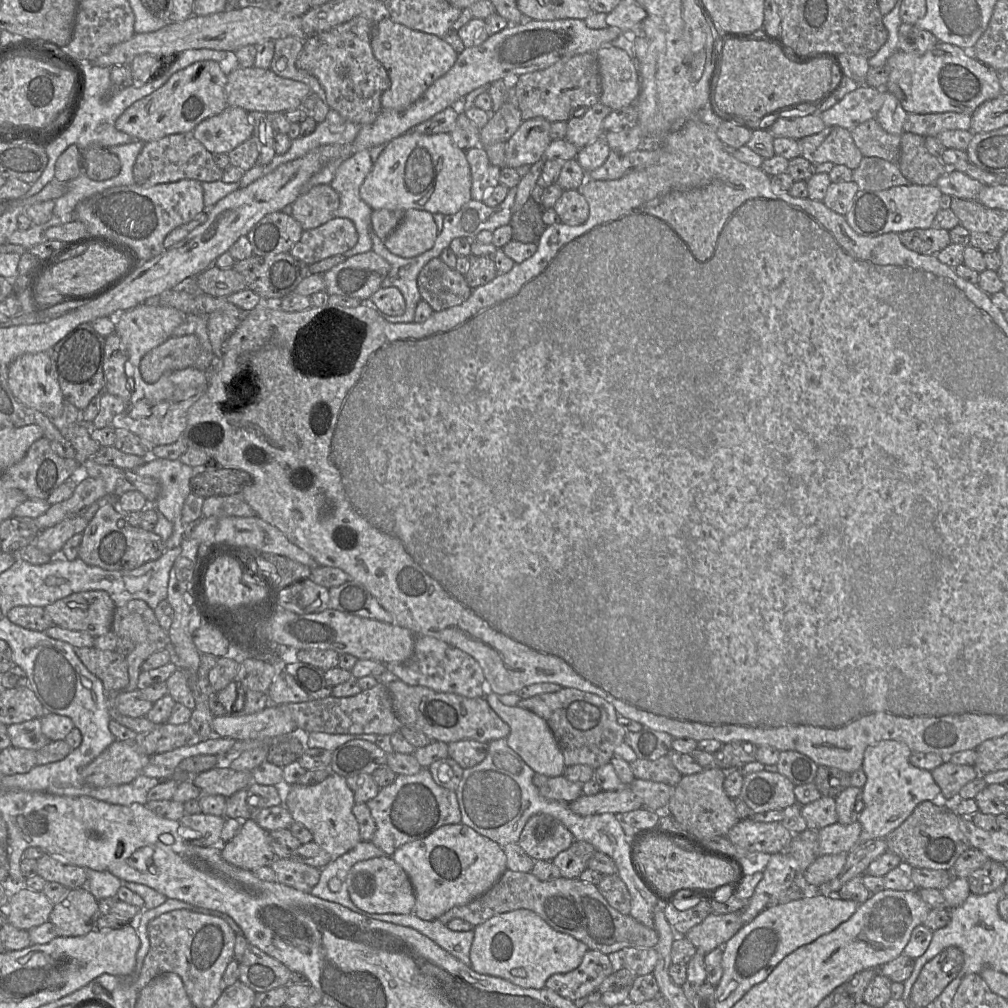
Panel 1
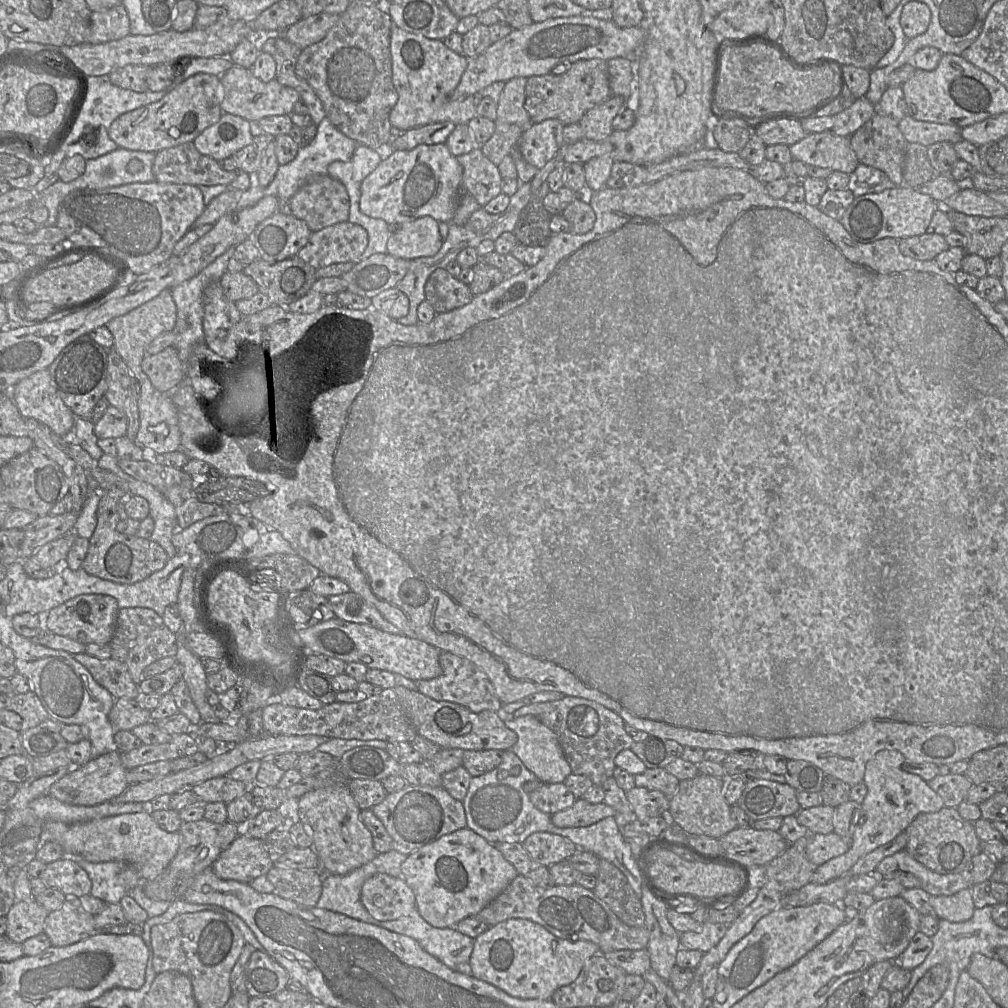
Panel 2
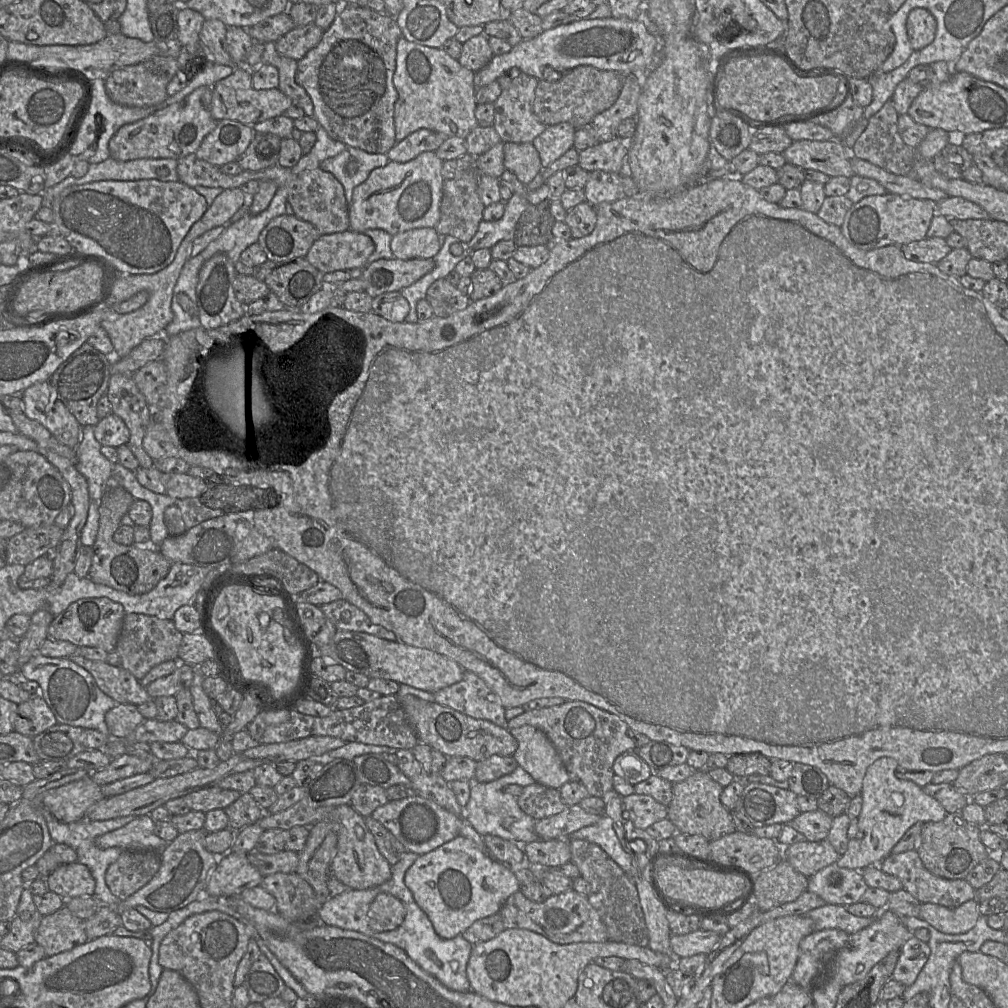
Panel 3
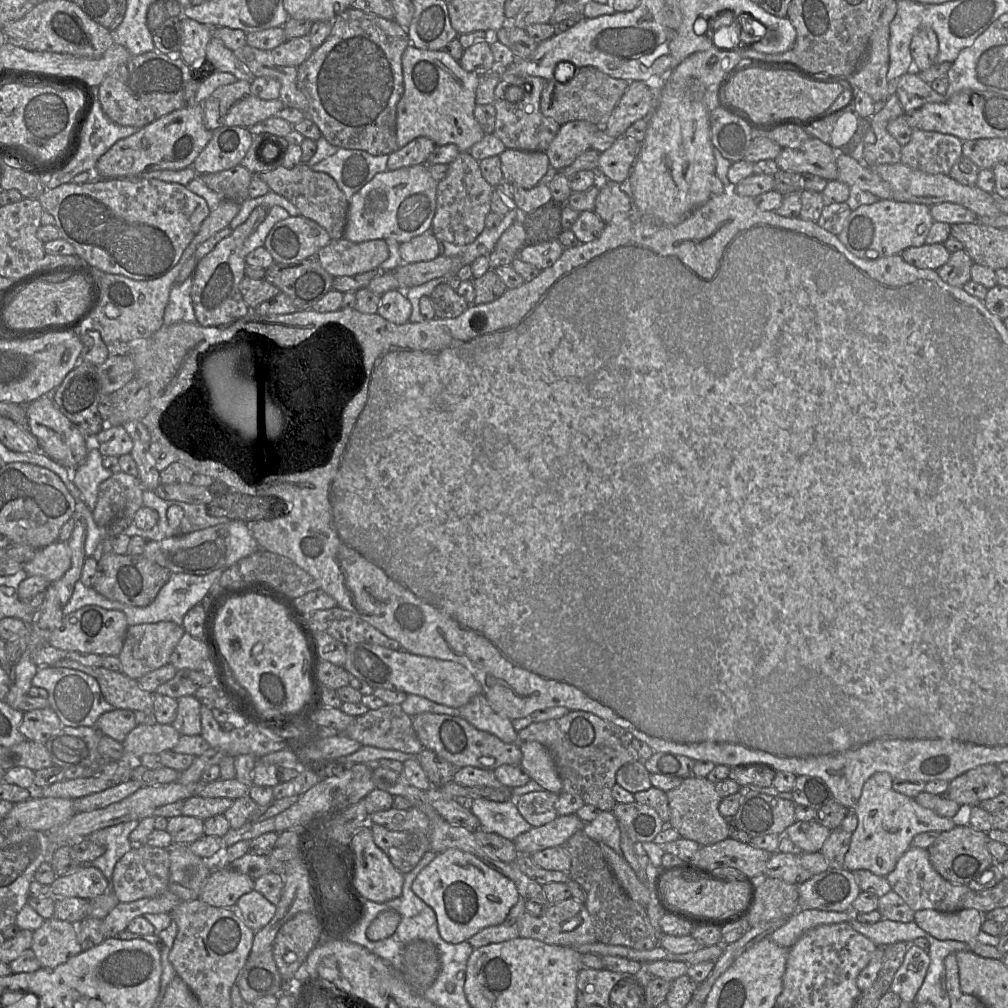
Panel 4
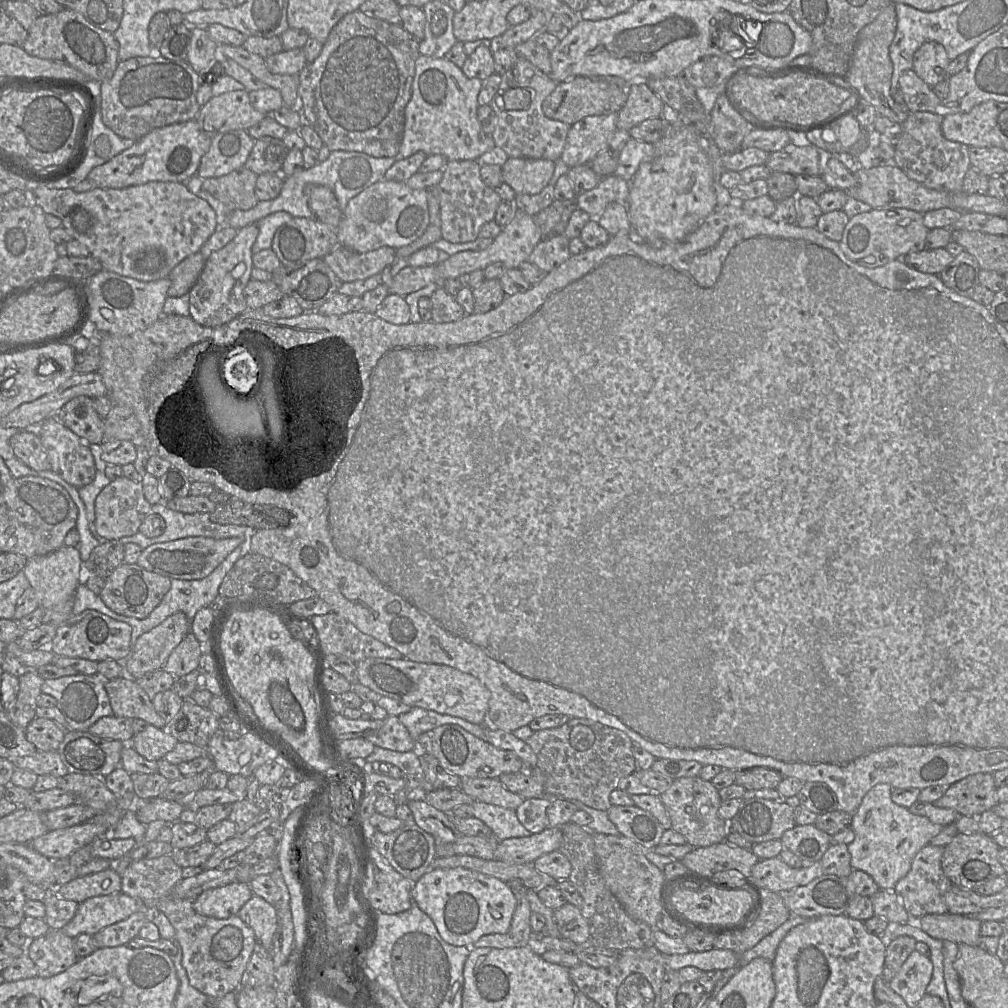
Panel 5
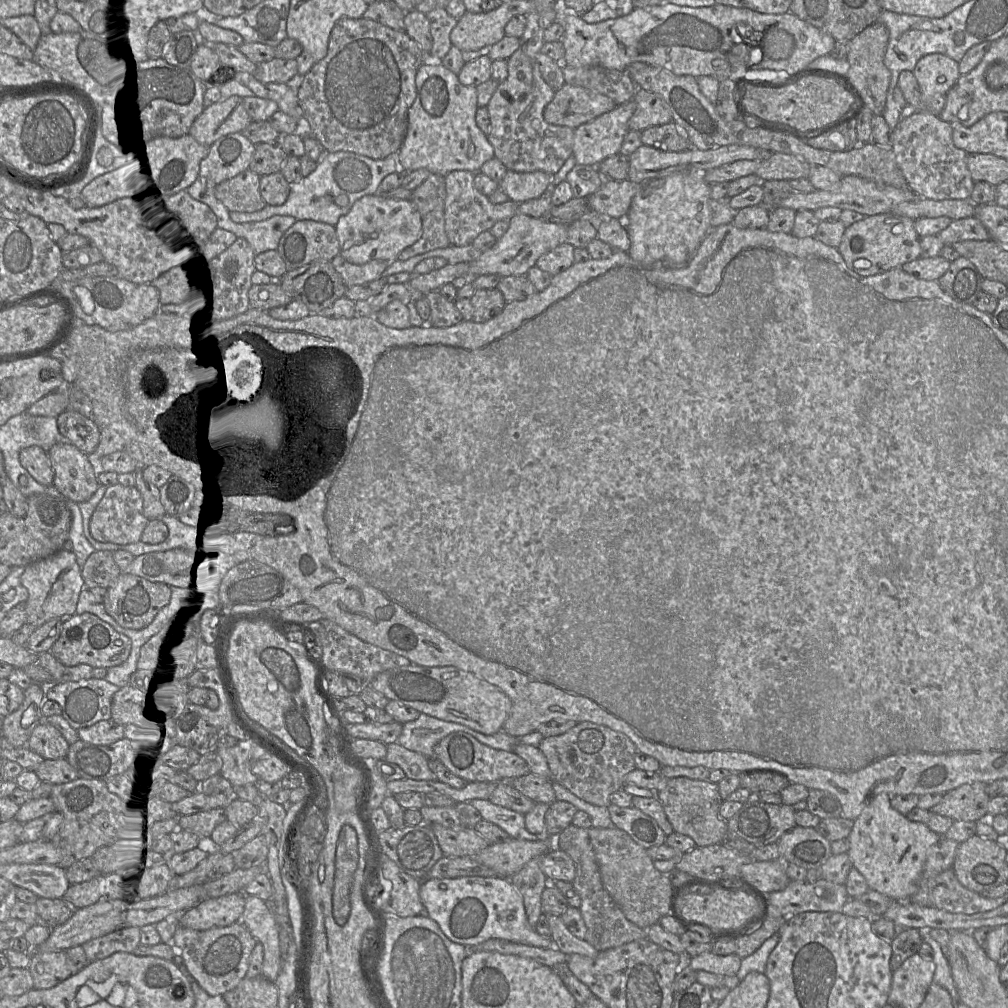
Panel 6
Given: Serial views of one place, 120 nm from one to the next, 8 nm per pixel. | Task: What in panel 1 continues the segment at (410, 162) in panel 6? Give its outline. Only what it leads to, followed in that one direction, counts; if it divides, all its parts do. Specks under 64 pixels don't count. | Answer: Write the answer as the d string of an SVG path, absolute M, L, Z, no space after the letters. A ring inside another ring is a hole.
M381 15L374 27L371 47L375 58L385 67L391 86L381 96L382 109L403 110L455 64L458 53L442 38L410 29Z

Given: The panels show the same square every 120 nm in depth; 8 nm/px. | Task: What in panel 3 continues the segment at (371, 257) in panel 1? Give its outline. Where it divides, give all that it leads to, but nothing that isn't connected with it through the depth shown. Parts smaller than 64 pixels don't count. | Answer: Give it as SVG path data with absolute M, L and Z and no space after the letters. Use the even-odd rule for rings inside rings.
M380 259L371 263L360 279L372 298L412 285L434 269L433 259Z

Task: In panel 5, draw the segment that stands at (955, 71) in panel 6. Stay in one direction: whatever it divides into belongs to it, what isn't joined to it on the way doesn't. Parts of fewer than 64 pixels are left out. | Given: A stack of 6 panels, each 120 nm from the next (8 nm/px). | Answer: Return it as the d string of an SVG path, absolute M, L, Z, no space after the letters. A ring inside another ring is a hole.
M934 41L923 43L913 55L912 70L928 86L933 88L948 79L946 72L950 63L942 44Z

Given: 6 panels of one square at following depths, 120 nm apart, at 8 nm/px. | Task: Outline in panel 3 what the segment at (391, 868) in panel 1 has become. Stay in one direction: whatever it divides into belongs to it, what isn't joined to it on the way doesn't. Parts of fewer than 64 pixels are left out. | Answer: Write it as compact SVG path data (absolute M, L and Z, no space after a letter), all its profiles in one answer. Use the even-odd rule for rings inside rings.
M379 893L368 910L368 922L372 930L385 932L397 929L404 921L404 904L388 893Z

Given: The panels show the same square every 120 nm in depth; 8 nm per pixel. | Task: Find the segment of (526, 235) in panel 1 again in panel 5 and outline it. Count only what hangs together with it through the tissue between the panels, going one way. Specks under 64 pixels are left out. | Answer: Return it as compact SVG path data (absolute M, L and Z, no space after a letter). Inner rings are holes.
M576 198L566 201L555 200L538 214L531 216L541 232L542 240L564 235L569 219L577 209Z

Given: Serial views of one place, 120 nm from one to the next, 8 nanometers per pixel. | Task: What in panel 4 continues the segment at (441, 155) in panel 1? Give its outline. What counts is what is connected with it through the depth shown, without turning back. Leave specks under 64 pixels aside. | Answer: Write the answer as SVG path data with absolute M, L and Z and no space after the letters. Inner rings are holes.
M427 164L378 173L350 199L343 238L354 243L393 239L400 244L431 231L436 192L437 181Z

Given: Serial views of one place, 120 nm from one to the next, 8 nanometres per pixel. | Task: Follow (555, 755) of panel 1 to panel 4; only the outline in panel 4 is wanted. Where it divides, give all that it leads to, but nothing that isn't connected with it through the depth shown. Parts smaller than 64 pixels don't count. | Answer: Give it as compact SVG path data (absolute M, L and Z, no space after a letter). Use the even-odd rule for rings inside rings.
M523 741L518 745L522 752L520 765L529 777L546 791L562 792L562 781L548 750L537 741Z

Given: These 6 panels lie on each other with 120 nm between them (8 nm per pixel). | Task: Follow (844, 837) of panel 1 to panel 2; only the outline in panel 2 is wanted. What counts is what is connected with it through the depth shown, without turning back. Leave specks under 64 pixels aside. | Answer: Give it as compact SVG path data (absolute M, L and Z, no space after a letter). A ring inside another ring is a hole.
M835 832L807 836L806 857L816 866L844 854L848 849L849 842Z

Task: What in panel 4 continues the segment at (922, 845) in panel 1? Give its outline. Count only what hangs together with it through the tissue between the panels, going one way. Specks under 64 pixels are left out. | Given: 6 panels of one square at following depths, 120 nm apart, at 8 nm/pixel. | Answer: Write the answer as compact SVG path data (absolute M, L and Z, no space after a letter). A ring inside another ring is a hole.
M958 823L948 831L940 832L935 842L927 848L934 869L952 884L968 885L995 862L988 850L987 832L976 830L967 823Z

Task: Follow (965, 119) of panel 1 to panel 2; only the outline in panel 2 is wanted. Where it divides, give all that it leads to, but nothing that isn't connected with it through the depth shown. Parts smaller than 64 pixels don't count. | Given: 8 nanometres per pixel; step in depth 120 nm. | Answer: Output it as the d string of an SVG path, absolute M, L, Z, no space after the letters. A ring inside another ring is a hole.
M907 114L898 122L898 127L908 143L919 143L928 147L936 142L961 139L961 128L950 124L915 120Z

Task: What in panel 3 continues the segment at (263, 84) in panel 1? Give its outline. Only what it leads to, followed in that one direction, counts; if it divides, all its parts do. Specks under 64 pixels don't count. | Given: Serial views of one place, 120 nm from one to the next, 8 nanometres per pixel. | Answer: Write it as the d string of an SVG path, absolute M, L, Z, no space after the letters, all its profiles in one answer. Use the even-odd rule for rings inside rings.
M237 66L228 77L218 81L212 87L211 115L217 122L234 120L253 127L265 120L284 115L293 105L292 100L278 88L256 90L252 86L252 71L244 66Z

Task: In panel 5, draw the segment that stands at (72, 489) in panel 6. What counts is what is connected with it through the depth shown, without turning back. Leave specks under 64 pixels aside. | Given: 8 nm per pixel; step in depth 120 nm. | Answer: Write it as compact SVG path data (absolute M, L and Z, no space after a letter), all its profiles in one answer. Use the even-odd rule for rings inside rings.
M56 417L37 426L51 470L76 488L90 484L96 474L91 447Z

